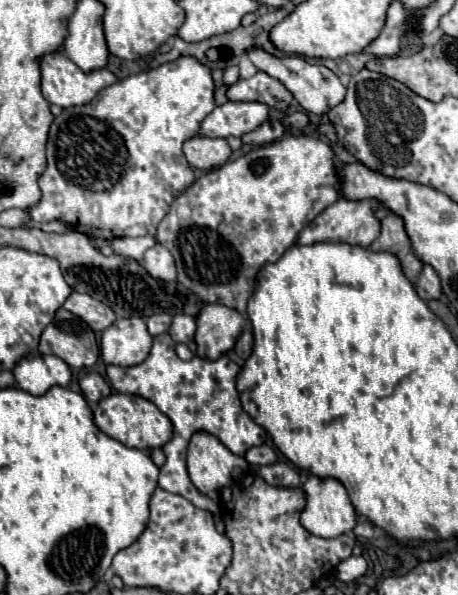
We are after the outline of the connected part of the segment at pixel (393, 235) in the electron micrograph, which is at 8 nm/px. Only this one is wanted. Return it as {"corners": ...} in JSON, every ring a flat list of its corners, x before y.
{"corners":[[388,215,382,219,380,237,370,245,370,249,394,253,402,261,402,269,406,277,412,283,416,283,416,277,420,275,420,269,424,267,424,263,414,255,414,249,404,231,404,219,400,215]]}

